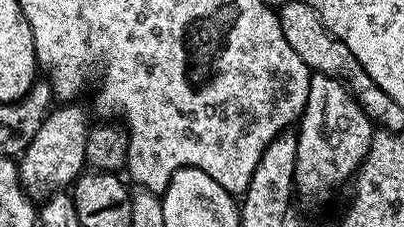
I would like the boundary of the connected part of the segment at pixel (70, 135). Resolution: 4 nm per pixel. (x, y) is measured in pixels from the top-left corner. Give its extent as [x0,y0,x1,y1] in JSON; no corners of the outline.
[17,103,88,198]

